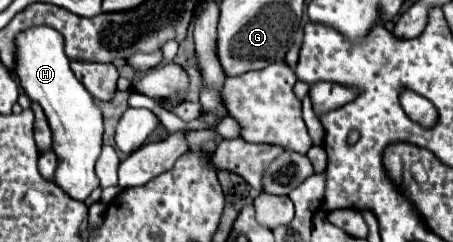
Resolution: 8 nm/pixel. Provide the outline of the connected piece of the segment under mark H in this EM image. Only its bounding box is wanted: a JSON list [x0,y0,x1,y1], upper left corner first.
[16,26,102,202]

